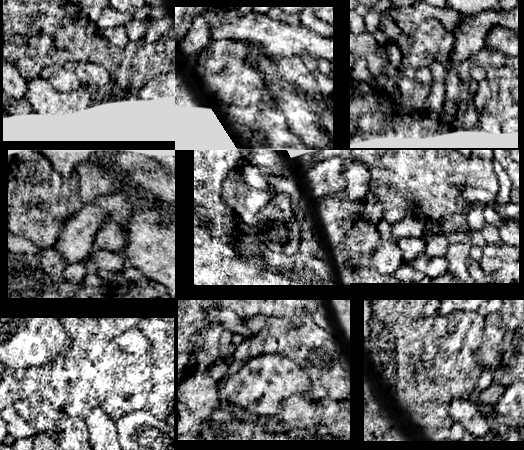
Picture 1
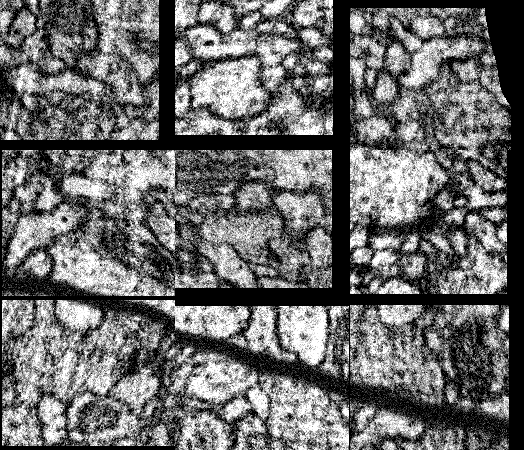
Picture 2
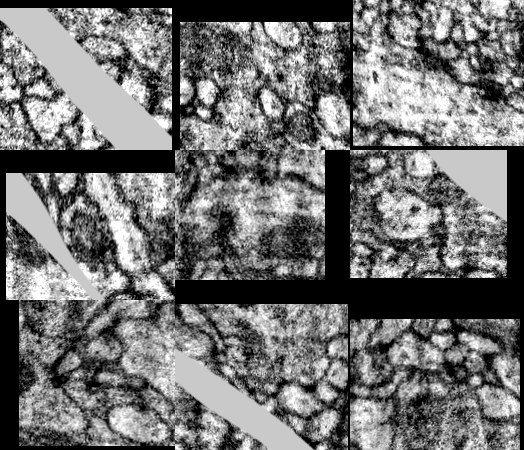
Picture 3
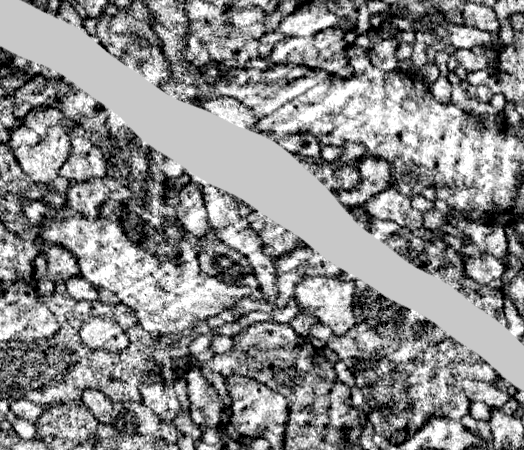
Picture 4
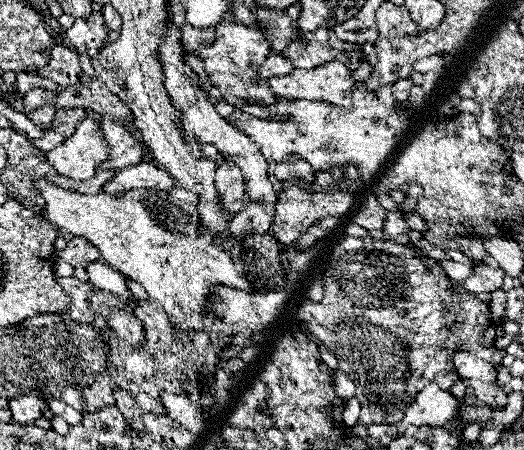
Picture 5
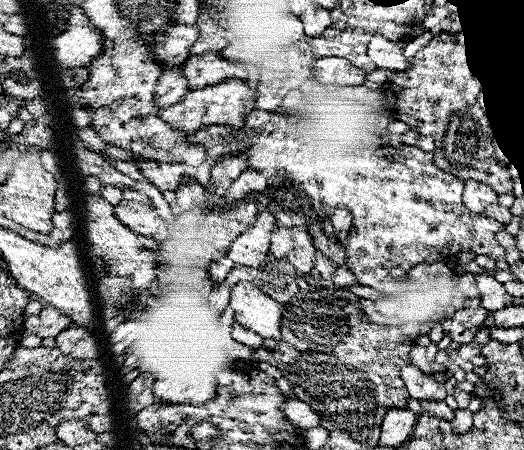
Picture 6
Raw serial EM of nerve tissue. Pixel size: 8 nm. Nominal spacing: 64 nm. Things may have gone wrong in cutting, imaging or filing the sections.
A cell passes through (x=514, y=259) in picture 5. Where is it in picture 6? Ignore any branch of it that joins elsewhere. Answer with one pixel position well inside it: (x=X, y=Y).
(x=436, y=275)

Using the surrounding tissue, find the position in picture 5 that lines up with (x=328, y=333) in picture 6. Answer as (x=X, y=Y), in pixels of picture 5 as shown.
(x=378, y=289)

